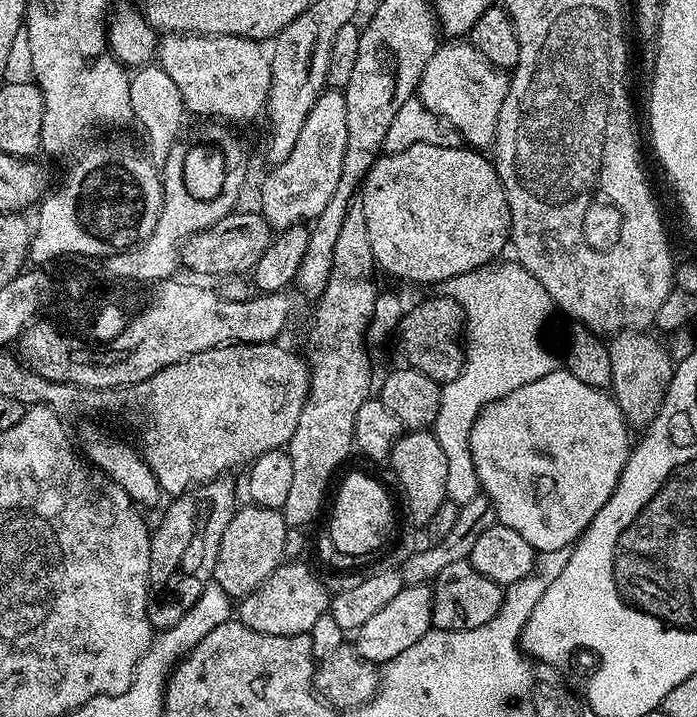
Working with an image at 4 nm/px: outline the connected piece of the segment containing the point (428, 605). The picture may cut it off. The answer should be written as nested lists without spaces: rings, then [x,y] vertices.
[[[428,584],[406,586],[378,614],[373,614],[367,622],[355,629],[354,647],[359,656],[377,666],[383,666],[389,660],[398,658],[402,650],[410,650],[418,638],[422,638],[432,628],[432,590]]]

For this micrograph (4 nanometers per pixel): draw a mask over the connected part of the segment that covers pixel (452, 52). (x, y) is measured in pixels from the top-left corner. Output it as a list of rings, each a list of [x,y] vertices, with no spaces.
[[[444,42],[437,47],[436,53],[426,62],[426,70],[420,79],[418,98],[435,116],[447,122],[460,133],[465,145],[477,150],[484,150],[495,141],[498,110],[502,110],[502,102],[508,93],[510,79],[507,71],[495,66],[482,55],[470,42]]]

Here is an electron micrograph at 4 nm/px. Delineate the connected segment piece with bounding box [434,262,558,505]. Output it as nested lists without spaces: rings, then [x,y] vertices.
[[[493,262],[485,264],[483,268],[475,268],[472,272],[458,274],[454,278],[444,281],[443,295],[454,298],[462,306],[466,321],[466,355],[464,365],[449,384],[443,385],[440,390],[440,405],[434,431],[438,438],[438,446],[446,453],[446,490],[448,499],[454,503],[468,504],[480,492],[480,483],[474,470],[472,455],[468,449],[468,431],[478,418],[480,409],[494,400],[501,400],[506,394],[518,390],[518,386],[526,386],[546,374],[550,374],[557,367],[558,360],[552,357],[550,349],[544,345],[540,331],[548,320],[548,311],[553,311],[554,305],[550,294],[546,294],[546,286],[534,278],[518,262],[500,264]]]

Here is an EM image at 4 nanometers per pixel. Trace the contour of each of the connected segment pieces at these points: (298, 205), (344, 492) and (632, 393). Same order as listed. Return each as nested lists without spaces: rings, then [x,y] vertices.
[[[325,90],[314,102],[310,114],[306,114],[306,126],[302,126],[302,134],[298,134],[298,142],[294,142],[294,150],[281,164],[271,169],[272,173],[260,184],[259,211],[270,221],[273,229],[289,228],[292,224],[312,222],[322,210],[326,202],[334,194],[338,178],[342,172],[342,158],[346,154],[346,98],[343,91]]]
[[[352,472],[340,484],[336,492],[336,501],[332,504],[332,518],[326,526],[332,530],[332,536],[344,552],[368,552],[374,548],[378,552],[384,548],[380,540],[389,543],[392,536],[392,523],[396,516],[392,513],[392,500],[388,492],[372,476],[364,472]]]
[[[625,330],[615,333],[607,341],[612,375],[611,395],[623,410],[625,421],[637,430],[643,429],[656,417],[656,409],[664,400],[674,371],[674,360],[668,357],[667,350],[648,335],[652,334],[644,330]]]

